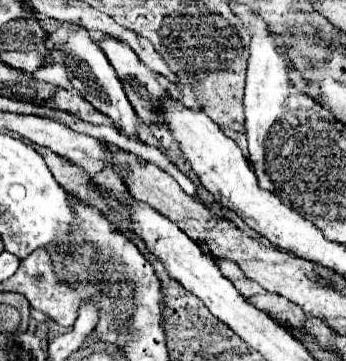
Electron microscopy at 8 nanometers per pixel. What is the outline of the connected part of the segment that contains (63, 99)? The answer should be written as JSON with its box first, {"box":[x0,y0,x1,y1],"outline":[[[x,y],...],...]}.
{"box":[47,91,113,125],"outline":[[[57,91],[57,99],[53,99],[53,103],[47,103],[47,107],[53,107],[53,109],[61,109],[61,111],[69,111],[69,113],[75,113],[79,115],[81,119],[93,123],[93,125],[113,125],[111,119],[107,119],[103,113],[97,113],[91,103],[87,103],[79,93],[75,91]]]}

